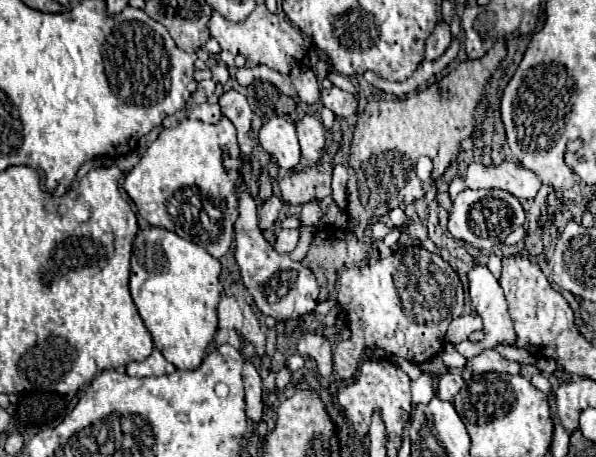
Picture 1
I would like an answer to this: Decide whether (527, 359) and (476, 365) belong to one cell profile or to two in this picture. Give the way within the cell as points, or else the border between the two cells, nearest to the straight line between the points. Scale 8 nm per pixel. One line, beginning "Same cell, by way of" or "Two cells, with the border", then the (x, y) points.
Two cells, with the border (496, 348), (496, 351), (499, 351), (500, 355), (503, 355), (506, 359), (509, 359), (510, 361), (516, 361), (516, 363), (519, 363), (521, 366)

